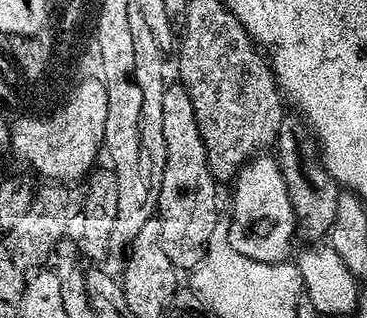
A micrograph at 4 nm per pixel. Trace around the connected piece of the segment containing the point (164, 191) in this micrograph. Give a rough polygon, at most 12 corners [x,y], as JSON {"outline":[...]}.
{"outline":[[181,83],[164,84],[157,220],[176,270],[194,271],[219,193]]}

